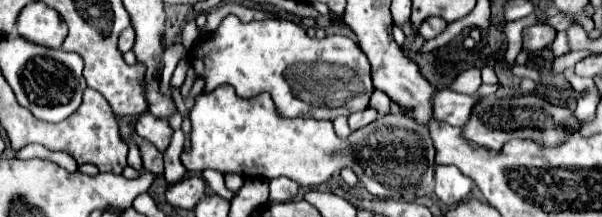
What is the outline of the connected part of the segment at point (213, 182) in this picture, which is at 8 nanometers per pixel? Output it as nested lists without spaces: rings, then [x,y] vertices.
[[[208,169],[208,171],[202,171],[200,175],[204,177],[204,181],[210,185],[210,189],[212,189],[216,195],[220,195],[220,197],[226,199],[226,201],[232,201],[234,193],[226,189],[226,185],[224,185],[224,175],[222,175],[220,171],[212,171],[212,169]]]

